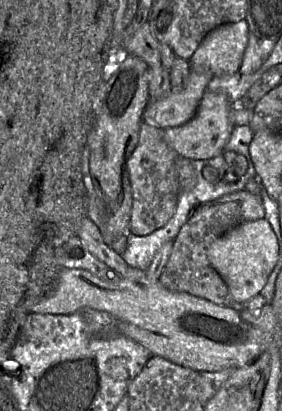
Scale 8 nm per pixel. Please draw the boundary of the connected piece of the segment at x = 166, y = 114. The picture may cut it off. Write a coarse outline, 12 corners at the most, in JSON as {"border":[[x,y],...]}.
{"border":[[190,70],[187,85],[150,100],[143,121],[160,129],[191,120],[212,79]]}

